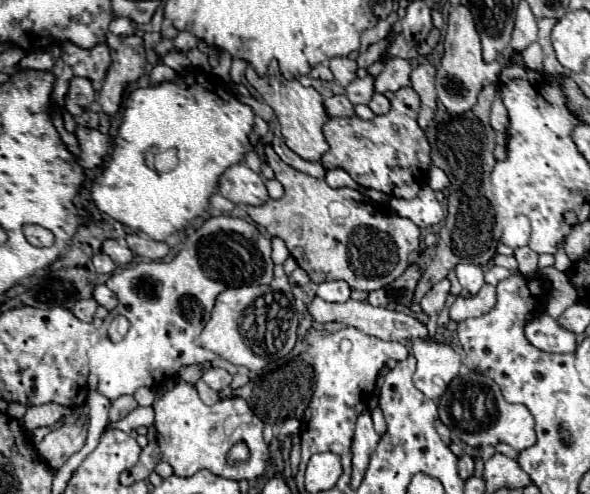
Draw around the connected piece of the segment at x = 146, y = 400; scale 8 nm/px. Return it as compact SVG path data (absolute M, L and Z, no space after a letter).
M139 388L134 396L139 406L151 406L155 402L155 392L151 388Z

